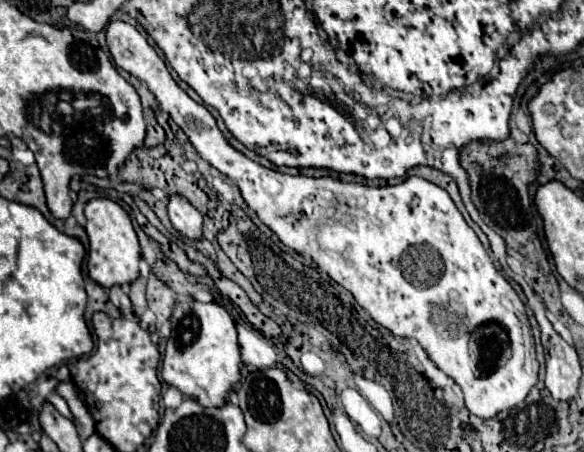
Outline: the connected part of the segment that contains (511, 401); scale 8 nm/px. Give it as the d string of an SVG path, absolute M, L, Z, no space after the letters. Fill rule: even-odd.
M112 21L106 29L106 43L114 59L114 65L138 77L154 93L156 101L186 133L188 141L194 145L198 155L212 167L216 167L222 175L236 181L244 201L250 209L254 209L258 219L272 233L276 233L288 249L310 257L336 283L348 289L378 325L386 327L398 337L416 339L428 353L428 357L434 361L434 365L462 387L464 401L470 413L474 413L480 419L492 419L500 411L512 409L526 399L526 395L538 381L539 362L536 361L532 329L528 323L524 303L510 287L506 277L496 269L492 257L488 255L472 227L468 227L446 189L422 177L408 177L404 183L392 187L366 187L356 183L340 183L330 177L312 179L304 175L282 175L278 171L266 169L228 145L208 109L190 99L176 85L170 71L166 69L166 63L160 59L154 47L150 47L148 41L138 33L138 29L122 21ZM484 323L502 325L508 331L510 339L510 359L498 367L498 373L492 375L478 375L468 353L468 341L472 331Z

